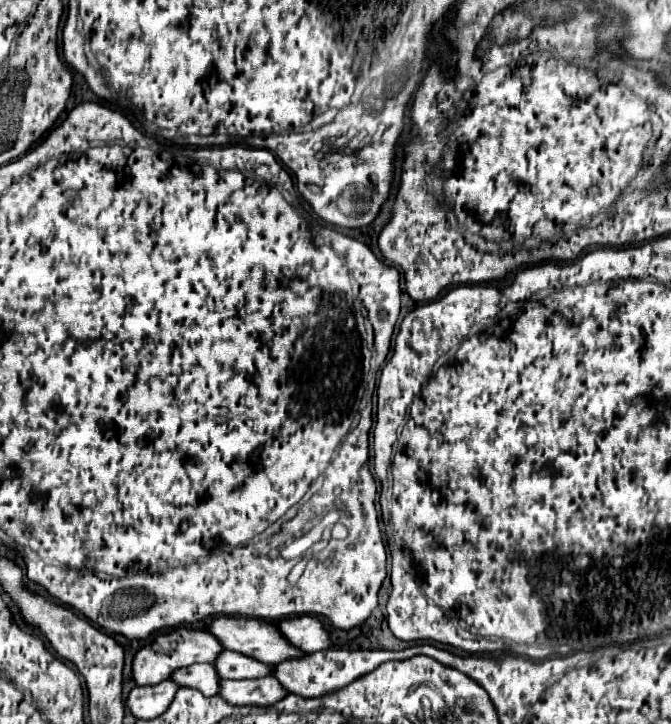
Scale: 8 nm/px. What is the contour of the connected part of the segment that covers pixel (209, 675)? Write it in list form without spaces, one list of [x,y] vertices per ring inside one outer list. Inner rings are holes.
[[[206,663],[178,669],[170,675],[170,681],[174,681],[180,687],[198,689],[206,697],[212,697],[214,693],[218,693],[218,675],[214,671],[214,665],[206,665]]]

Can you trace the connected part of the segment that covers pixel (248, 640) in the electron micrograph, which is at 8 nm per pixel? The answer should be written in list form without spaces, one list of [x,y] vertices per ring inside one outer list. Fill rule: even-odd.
[[[214,617],[210,621],[208,627],[210,633],[214,633],[214,637],[218,637],[218,641],[222,641],[224,649],[230,651],[238,651],[242,655],[254,657],[256,661],[266,661],[270,665],[276,665],[284,659],[290,657],[302,657],[302,653],[292,647],[290,643],[286,643],[286,639],[280,635],[280,631],[276,629],[276,625],[262,621],[262,619],[242,619],[242,617]]]

